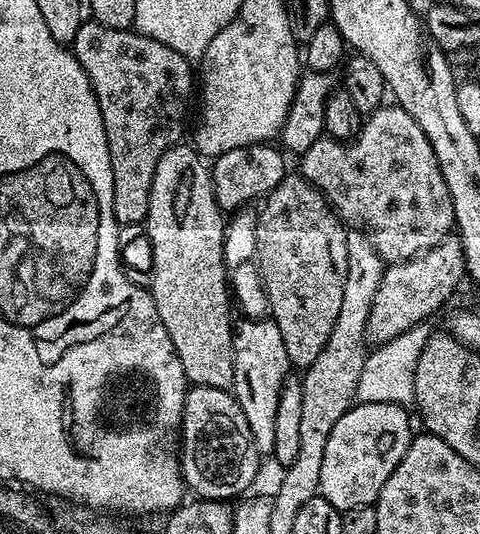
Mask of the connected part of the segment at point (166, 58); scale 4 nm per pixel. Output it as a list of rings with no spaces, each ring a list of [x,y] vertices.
[[[93,19],[83,20],[76,39],[72,42],[74,58],[86,69],[96,103],[100,103],[100,119],[104,119],[104,135],[108,139],[108,155],[112,163],[112,211],[119,226],[141,226],[148,215],[152,195],[152,179],[160,155],[183,140],[182,128],[186,125],[186,112],[190,109],[190,96],[196,93],[196,73],[190,70],[191,62],[180,51],[156,43],[133,28],[104,27]]]

